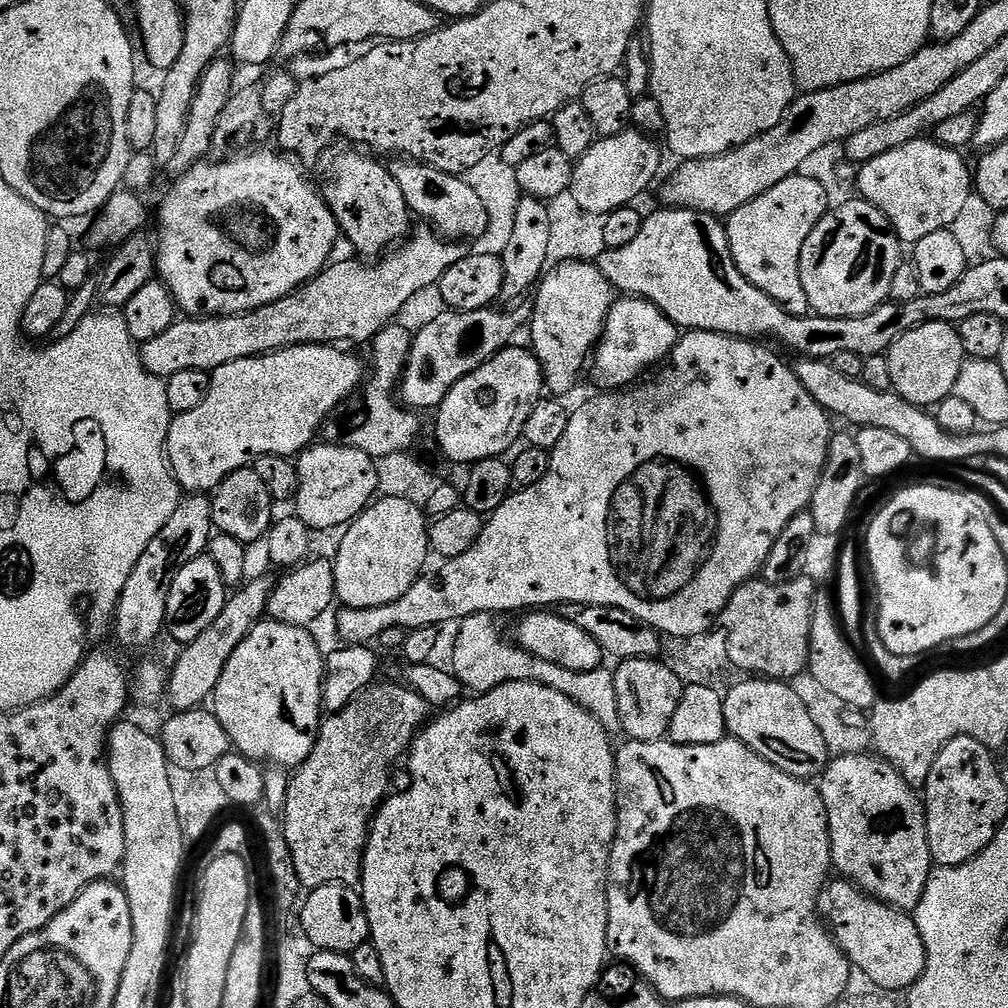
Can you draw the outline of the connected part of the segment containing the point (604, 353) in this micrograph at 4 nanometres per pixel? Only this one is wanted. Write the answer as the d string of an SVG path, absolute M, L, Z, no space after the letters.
M639 298L617 299L608 312L606 331L601 336L599 344L594 349L594 355L591 357L590 376L592 372L592 380L597 384L597 389L600 390L623 390L635 385L649 369L667 360L677 339L678 329L676 325L670 322L670 318L666 318L666 314L662 314L662 310L658 310L658 306Z

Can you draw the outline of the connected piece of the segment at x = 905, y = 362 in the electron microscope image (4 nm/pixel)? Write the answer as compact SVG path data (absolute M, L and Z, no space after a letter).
M926 322L898 338L887 353L890 362L892 391L919 408L928 410L953 395L958 382L958 370L965 362L959 327L946 322Z

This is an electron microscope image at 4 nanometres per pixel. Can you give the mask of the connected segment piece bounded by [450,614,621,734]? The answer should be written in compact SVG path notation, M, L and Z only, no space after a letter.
M491 615L467 616L459 621L456 645L452 648L451 671L465 689L473 688L473 693L489 692L511 680L533 680L561 692L582 706L609 734L621 731L618 714L618 694L614 690L614 675L607 667L595 668L593 672L562 670L545 660L533 659L527 652L520 651L515 643L504 641L500 628Z

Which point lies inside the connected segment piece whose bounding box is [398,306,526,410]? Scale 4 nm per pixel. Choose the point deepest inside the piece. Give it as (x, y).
(453, 344)

